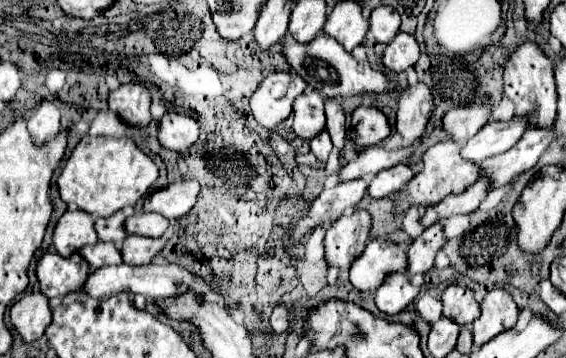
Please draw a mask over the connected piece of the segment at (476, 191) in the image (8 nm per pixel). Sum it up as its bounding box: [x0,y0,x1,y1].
[421,178,487,226]

